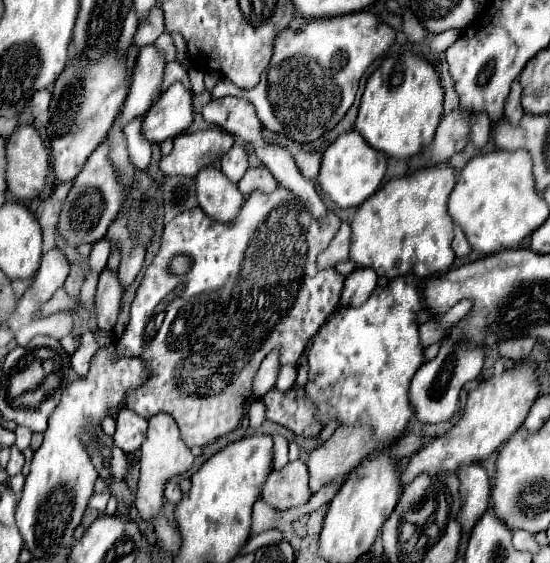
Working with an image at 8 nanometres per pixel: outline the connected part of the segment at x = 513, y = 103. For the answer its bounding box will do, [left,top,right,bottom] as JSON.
[505,80,523,124]

